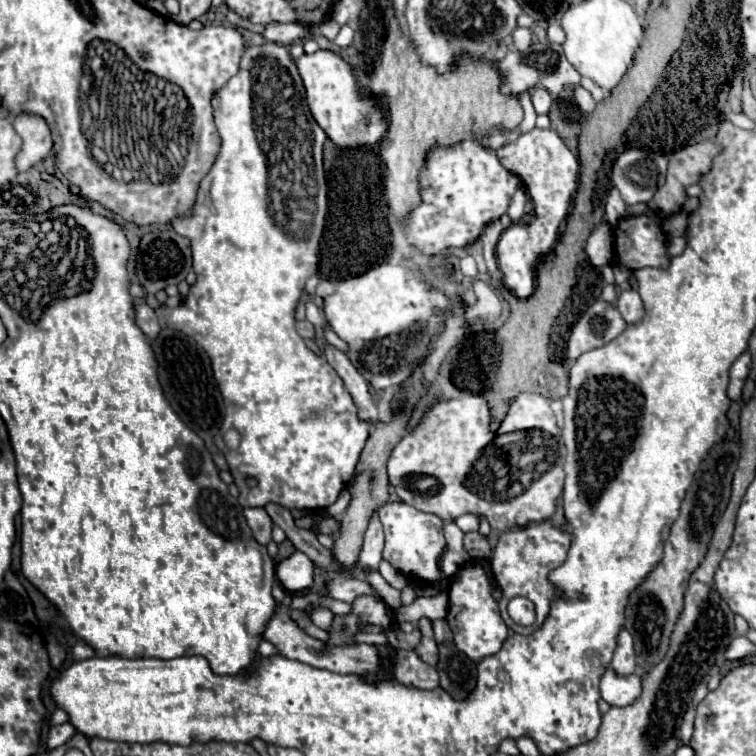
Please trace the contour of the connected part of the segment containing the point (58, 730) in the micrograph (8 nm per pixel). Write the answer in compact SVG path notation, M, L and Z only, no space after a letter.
M68 724L62 726L52 726L46 734L46 746L48 748L56 748L60 744L64 744L68 740Z

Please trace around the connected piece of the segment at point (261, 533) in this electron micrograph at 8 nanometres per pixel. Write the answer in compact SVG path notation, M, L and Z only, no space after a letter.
M244 508L244 516L248 520L248 526L252 528L256 542L266 546L272 540L270 534L272 534L272 526L274 526L270 516L266 514L266 510L264 508Z

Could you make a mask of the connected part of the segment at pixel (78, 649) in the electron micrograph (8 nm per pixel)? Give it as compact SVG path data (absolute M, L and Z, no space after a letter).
M78 642L74 648L72 648L72 658L74 660L86 660L86 658L92 658L94 656L94 650L84 644L84 642Z

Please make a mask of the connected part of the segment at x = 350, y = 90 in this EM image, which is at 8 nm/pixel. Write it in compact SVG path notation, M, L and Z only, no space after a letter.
M318 50L314 54L304 54L296 58L296 66L306 88L312 116L332 142L348 148L360 144L374 144L384 138L386 122L380 112L378 100L366 98L360 88L356 88L356 78L352 76L350 66L340 56L328 50Z

